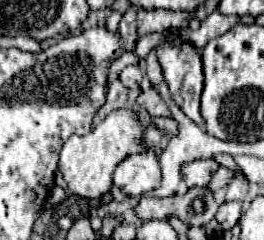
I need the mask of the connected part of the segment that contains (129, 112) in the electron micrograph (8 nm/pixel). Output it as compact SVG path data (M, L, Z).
M120 108L110 112L94 130L90 130L86 136L76 136L72 134L62 150L60 150L60 174L64 176L68 188L72 194L82 196L82 198L100 198L102 194L106 194L112 188L112 174L116 170L116 166L132 156L132 154L144 154L148 150L154 150L156 154L162 154L162 146L166 146L166 138L168 132L166 130L158 130L160 138L158 142L152 142L148 138L148 134L152 130L158 130L156 126L144 126L138 112L132 108Z

